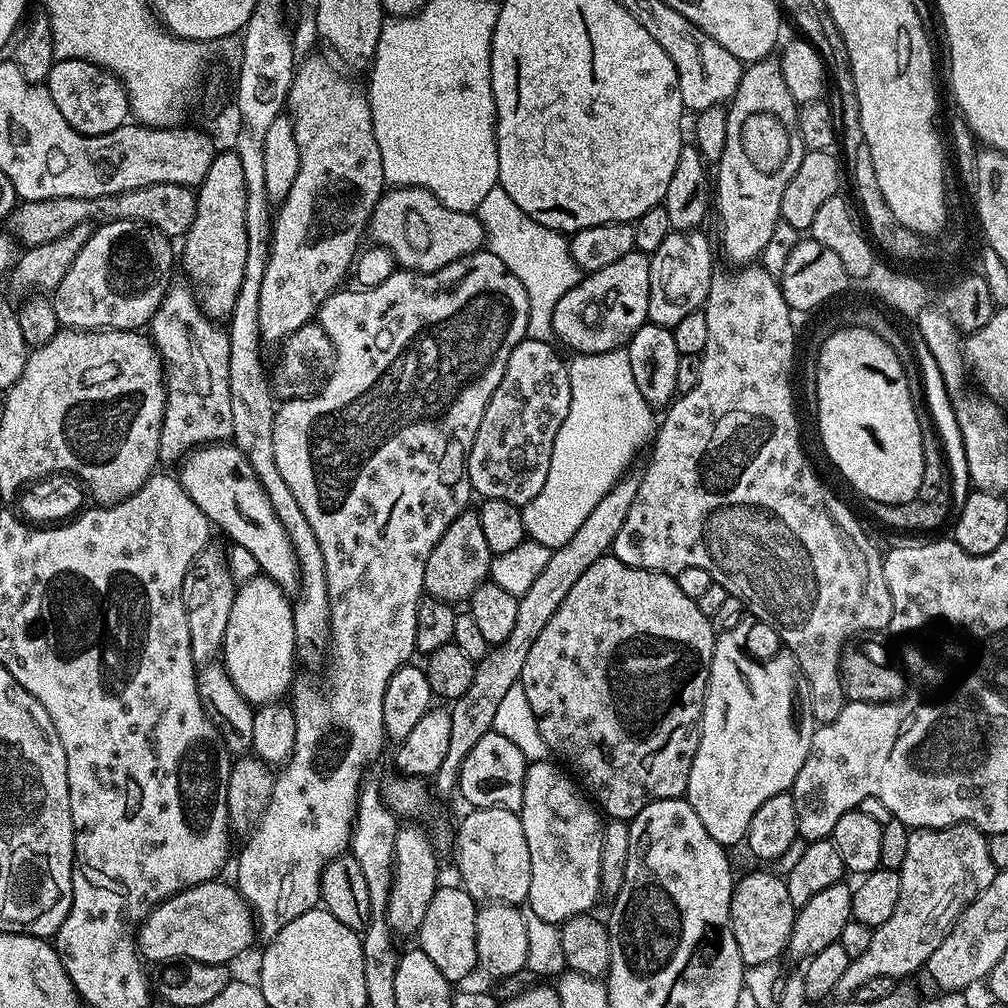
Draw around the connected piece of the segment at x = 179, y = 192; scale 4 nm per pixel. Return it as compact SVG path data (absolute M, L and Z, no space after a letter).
M151 184L134 190L126 190L109 196L99 196L83 200L82 198L46 198L45 200L26 200L17 203L6 221L6 231L13 240L24 246L54 242L54 238L62 238L74 226L89 222L107 222L109 220L137 220L143 224L154 226L163 236L169 238L183 237L190 230L190 222L194 222L196 213L196 192L187 184Z

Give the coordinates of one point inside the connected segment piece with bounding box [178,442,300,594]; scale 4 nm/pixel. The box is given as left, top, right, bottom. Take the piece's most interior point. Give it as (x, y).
(218, 477)

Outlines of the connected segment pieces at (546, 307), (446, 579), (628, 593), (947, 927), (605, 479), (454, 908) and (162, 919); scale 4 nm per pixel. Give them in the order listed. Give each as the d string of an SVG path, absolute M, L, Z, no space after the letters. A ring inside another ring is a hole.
M501 195L499 199L500 216L486 220L487 227L491 229L484 233L487 251L502 258L502 262L526 290L530 302L527 339L551 341L554 306L558 306L558 298L562 298L566 290L580 281L580 267L570 254L569 237L565 233L555 232L553 228L534 222L508 196ZM492 228L496 232L492 232Z
M479 511L458 514L458 518L450 522L446 534L442 534L438 546L434 546L430 558L426 558L425 593L433 600L445 600L453 606L459 605L459 600L467 601L476 587L489 579L492 558L490 546L486 546L486 537L482 534Z
M609 554L598 558L598 562L594 562L594 566L590 566L590 570L586 570L586 574L582 574L582 578L574 582L574 586L570 586L570 594L566 594L566 598L562 598L562 606L554 610L554 618L550 618L550 622L542 626L542 634L534 638L534 646L530 646L526 666L522 666L519 684L526 690L530 710L534 710L538 730L542 730L542 738L549 753L556 755L557 752L569 764L567 767L571 775L583 785L587 795L595 801L605 817L630 822L638 814L642 814L642 810L646 810L650 802L679 800L687 793L690 766L694 762L694 754L700 741L700 718L704 714L704 695L708 693L708 675L717 635L712 628L711 619L702 614L702 610L698 610L695 600L682 594L674 576L626 566L626 562Z
M955 824L949 828L918 828L909 831L906 858L898 871L900 874L898 906L894 906L894 914L890 914L890 918L886 918L882 926L874 929L870 947L863 954L858 954L858 958L849 960L846 974L838 978L834 991L837 997L851 997L858 990L858 986L862 986L862 982L869 978L885 976L896 982L901 978L908 978L911 972L920 972L934 950L950 934L959 916L990 886L998 869L994 862L990 862L988 836L970 824Z
M615 348L602 354L581 352L567 361L570 374L570 410L558 438L554 438L554 454L550 454L550 474L542 490L529 504L523 505L524 531L527 539L542 542L542 546L553 550L566 546L574 538L578 526L586 522L590 510L602 502L602 498L629 471L628 463L636 456L640 447L647 445L654 436L654 410L642 398L638 382L634 380L634 370L630 366L630 354L624 348Z
M462 886L437 887L418 933L418 947L438 966L442 978L450 982L464 980L478 968L478 942L476 941L476 913L478 901Z
M217 878L215 880L208 880L204 884L195 884L193 888L187 888L182 890L176 896L171 896L168 900L163 900L161 904L156 905L151 912L148 913L148 917L144 920L140 926L138 933L138 951L145 961L151 962L153 960L156 966L163 965L165 962L183 962L186 960L193 960L194 962L206 962L207 964L223 964L225 966L231 965L231 960L236 960L248 947L252 944L252 939L257 939L258 933L256 931L256 922L252 915L252 907L244 901L244 898L240 891L234 887L231 883L223 884L223 879Z

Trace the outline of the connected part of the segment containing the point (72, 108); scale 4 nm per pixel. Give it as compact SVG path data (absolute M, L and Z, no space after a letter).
M57 60L52 65L46 87L62 118L66 118L74 130L87 136L113 132L129 119L128 92L124 89L124 83L114 72L107 72L97 64L85 60Z

